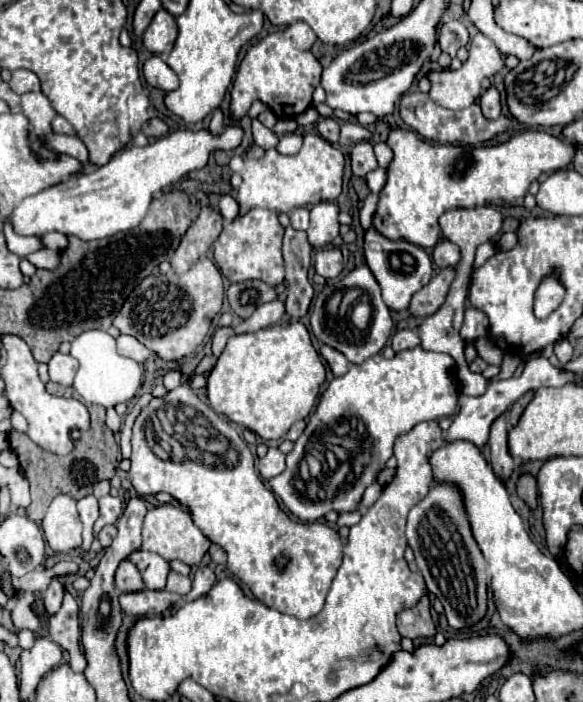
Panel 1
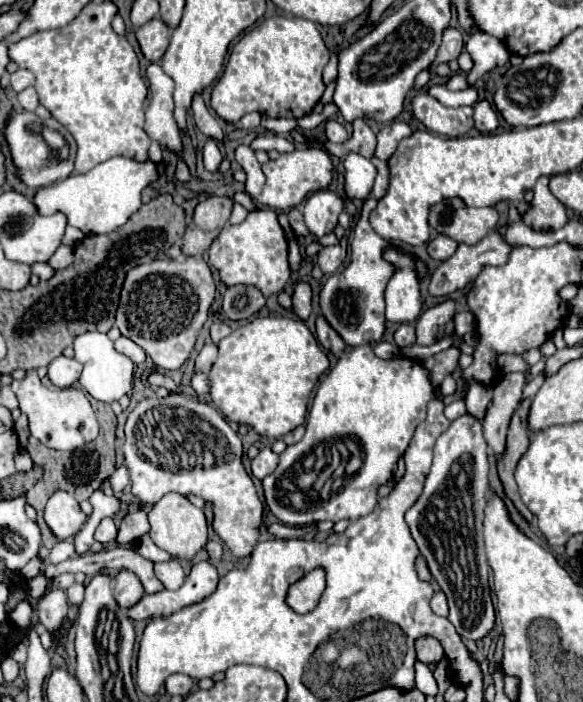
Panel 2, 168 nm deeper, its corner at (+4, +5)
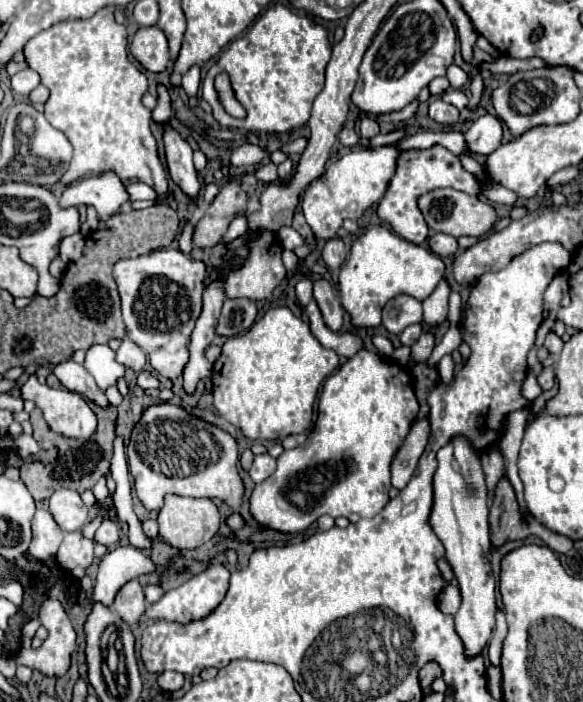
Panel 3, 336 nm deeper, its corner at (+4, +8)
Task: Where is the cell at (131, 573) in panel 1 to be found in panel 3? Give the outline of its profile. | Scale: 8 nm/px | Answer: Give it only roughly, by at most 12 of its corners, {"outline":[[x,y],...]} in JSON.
{"outline":[[139,580],[119,590],[113,610],[137,626],[147,602]]}

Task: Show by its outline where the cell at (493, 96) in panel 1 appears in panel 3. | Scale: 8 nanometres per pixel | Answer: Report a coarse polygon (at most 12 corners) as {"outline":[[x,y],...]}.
{"outline":[[485,114],[465,134],[469,152],[489,156],[501,144],[501,122]]}

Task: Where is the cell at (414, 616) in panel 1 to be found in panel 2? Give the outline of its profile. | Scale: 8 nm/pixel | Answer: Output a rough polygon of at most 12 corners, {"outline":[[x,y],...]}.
{"outline":[[431,635],[415,639],[417,659],[425,665],[443,657],[441,643]]}

